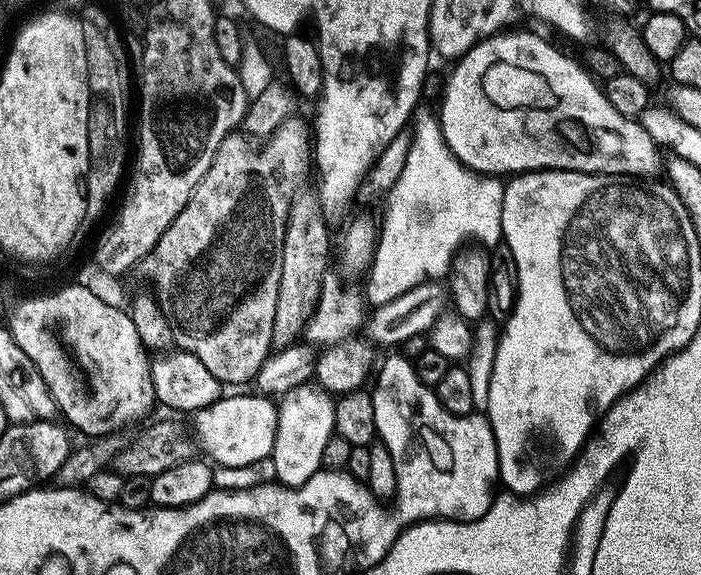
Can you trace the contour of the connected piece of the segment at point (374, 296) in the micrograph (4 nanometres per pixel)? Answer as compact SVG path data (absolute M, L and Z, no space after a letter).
M423 108L415 113L416 129L410 132L406 166L387 192L384 221L381 219L378 224L368 288L366 284L367 301L374 306L394 302L394 298L419 284L447 277L454 257L461 251L460 244L467 240L477 240L489 250L495 249L502 240L504 184L495 176L481 176L464 167L448 149L437 113Z

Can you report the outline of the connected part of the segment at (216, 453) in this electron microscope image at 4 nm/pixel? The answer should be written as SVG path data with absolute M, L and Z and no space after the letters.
M221 395L210 406L200 408L194 413L195 433L203 449L208 450L219 467L244 467L255 464L260 459L271 457L275 446L276 427L279 424L277 405L267 396Z

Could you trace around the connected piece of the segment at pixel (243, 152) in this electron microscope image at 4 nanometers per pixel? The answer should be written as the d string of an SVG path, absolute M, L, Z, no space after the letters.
M296 119L282 122L263 145L264 152L248 152L249 141L243 135L227 136L222 146L218 146L218 154L214 154L214 162L210 162L210 170L198 182L190 202L170 222L166 234L158 238L146 261L156 297L172 323L175 347L194 354L224 386L242 379L244 372L248 378L255 377L274 348L274 309L278 307L278 286L282 282L282 242L288 211L298 191L296 183L307 174L312 160L309 125L307 128Z

